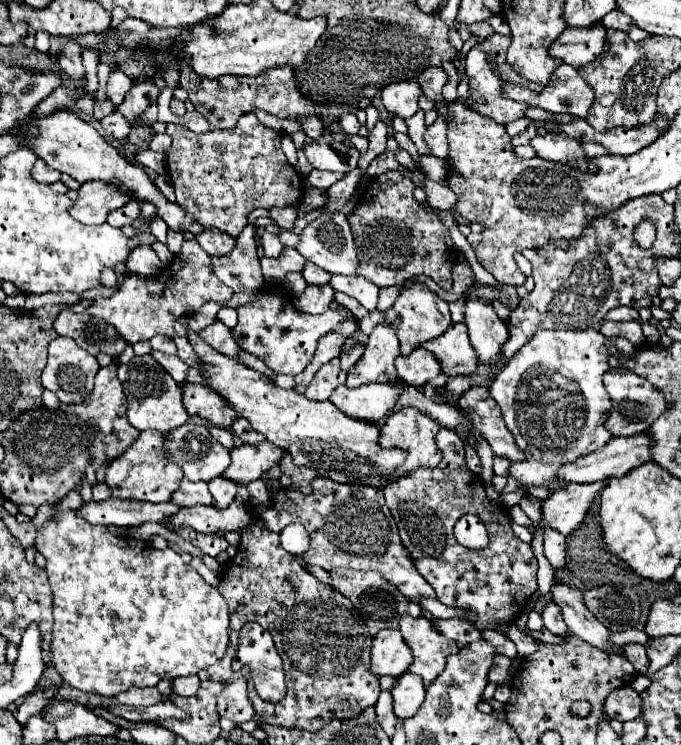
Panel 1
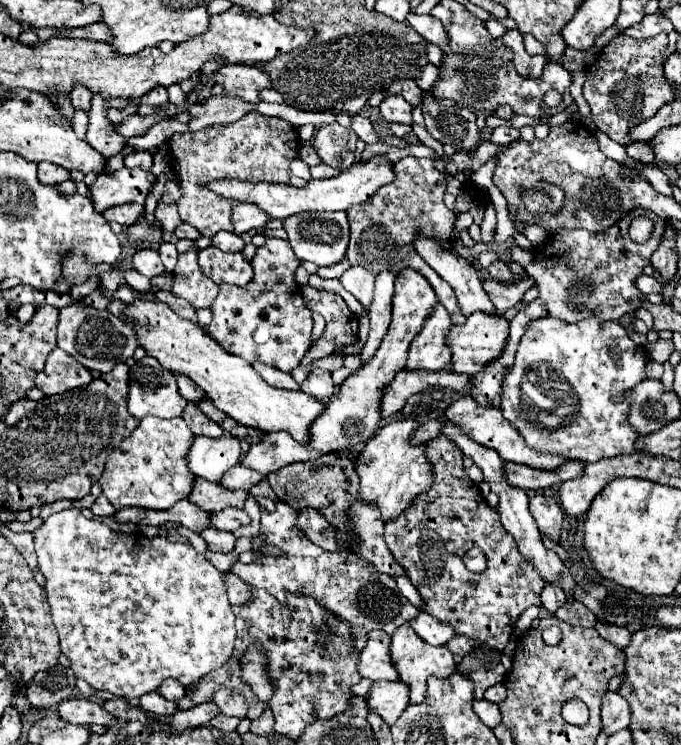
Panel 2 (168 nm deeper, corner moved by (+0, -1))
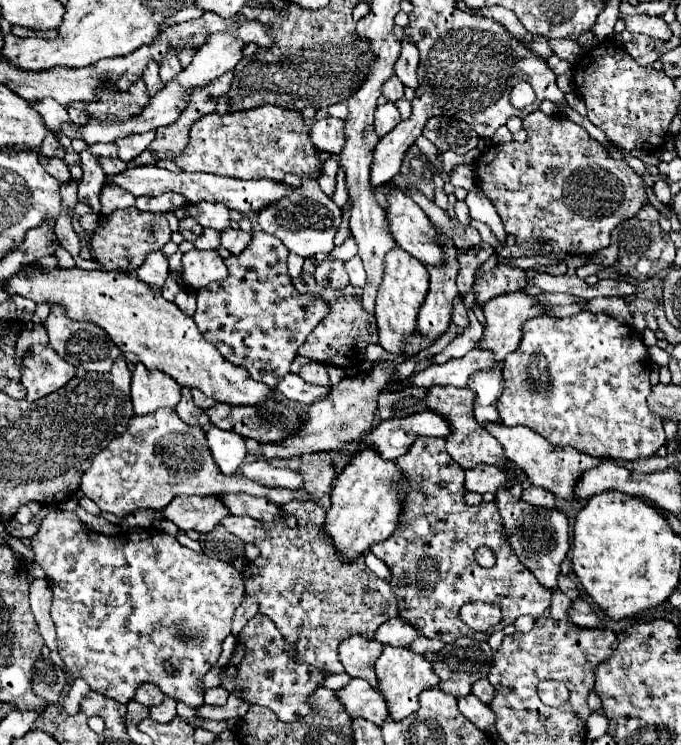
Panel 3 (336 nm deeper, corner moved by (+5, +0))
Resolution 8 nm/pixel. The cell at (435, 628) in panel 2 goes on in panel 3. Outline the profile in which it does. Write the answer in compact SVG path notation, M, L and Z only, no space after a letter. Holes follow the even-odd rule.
M391 618L385 624L381 624L375 632L375 640L381 644L391 644L391 646L409 646L413 640L421 636L419 628L411 626L403 618Z

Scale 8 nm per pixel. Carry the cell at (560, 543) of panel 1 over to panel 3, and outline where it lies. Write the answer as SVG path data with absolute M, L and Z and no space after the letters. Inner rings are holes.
M529 486L523 490L523 496L521 496L523 502L527 504L533 504L533 506L539 506L539 508L547 508L547 510L553 510L555 508L555 496L539 486Z

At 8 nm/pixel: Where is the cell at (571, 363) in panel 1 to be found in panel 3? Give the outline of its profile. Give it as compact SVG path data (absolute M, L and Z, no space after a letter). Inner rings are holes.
M579 312L575 316L569 318L553 318L553 316L537 316L525 322L523 326L523 338L521 344L515 352L511 352L505 360L503 360L503 378L505 378L505 388L503 394L497 400L497 410L501 414L501 420L507 426L529 426L531 430L535 430L537 434L541 434L543 438L547 438L551 444L555 446L573 446L589 456L595 458L603 458L603 456L613 456L613 458L621 458L621 460L641 460L641 458L649 458L653 456L663 444L665 444L665 432L663 432L663 424L659 422L657 416L653 416L649 412L647 406L647 396L651 392L651 384L649 384L649 358L647 358L647 346L641 342L639 332L635 328L629 328L625 324L619 324L615 318L611 318L609 314L593 314L593 312Z

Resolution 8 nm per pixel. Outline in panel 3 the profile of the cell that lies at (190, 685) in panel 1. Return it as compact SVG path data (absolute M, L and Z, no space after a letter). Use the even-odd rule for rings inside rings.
M147 682L147 684L139 686L139 690L137 690L137 694L135 694L133 700L141 702L145 706L157 706L157 704L161 704L165 700L165 694L159 692L159 688L155 684Z

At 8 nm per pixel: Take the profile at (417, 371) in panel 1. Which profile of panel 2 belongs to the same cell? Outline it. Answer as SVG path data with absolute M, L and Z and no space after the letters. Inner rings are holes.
M436 305L430 317L426 319L420 333L414 337L410 345L408 355L408 369L446 369L450 363L450 349L446 343L448 329L452 329L450 313L444 309L444 305Z

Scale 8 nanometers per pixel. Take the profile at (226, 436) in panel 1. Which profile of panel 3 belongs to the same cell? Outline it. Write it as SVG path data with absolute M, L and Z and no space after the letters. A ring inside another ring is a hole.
M187 388L181 390L181 402L175 406L175 412L179 414L179 418L185 422L185 424L191 424L191 426L199 426L199 428L209 428L209 418L205 416L205 412L201 408L195 406L195 402L191 400L191 394Z

